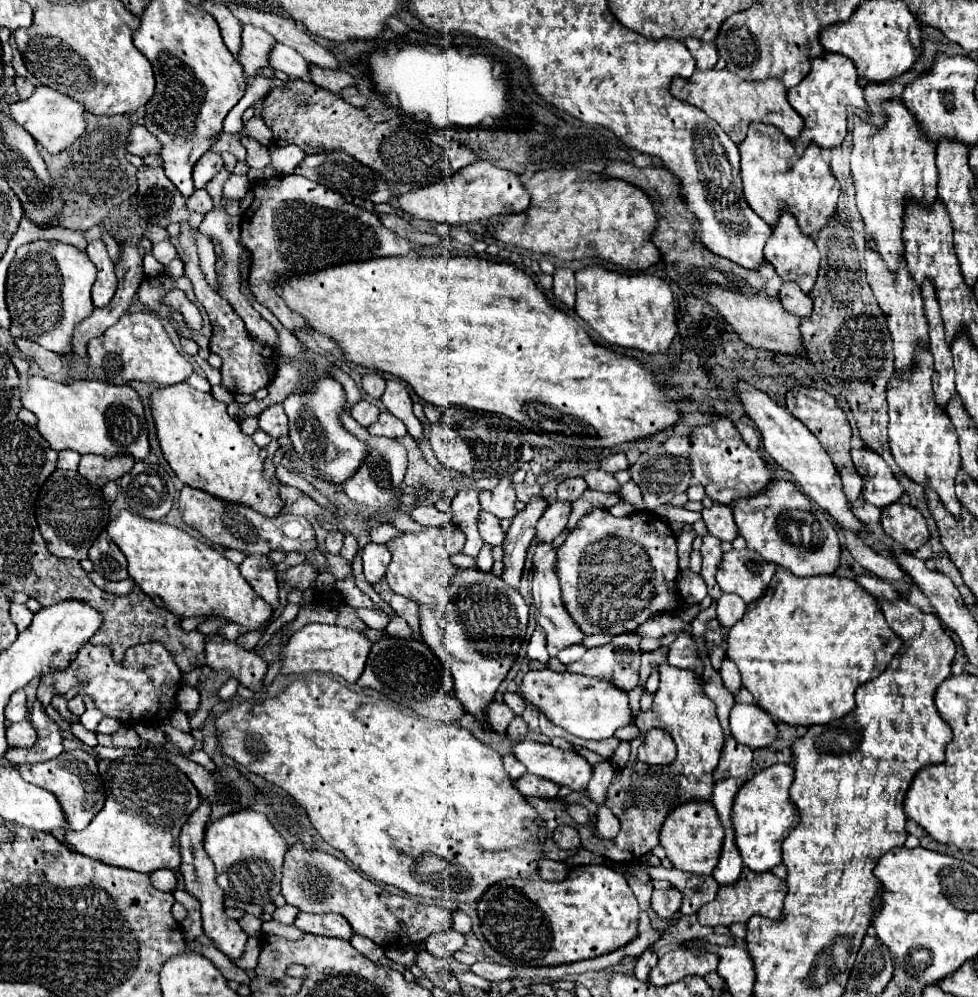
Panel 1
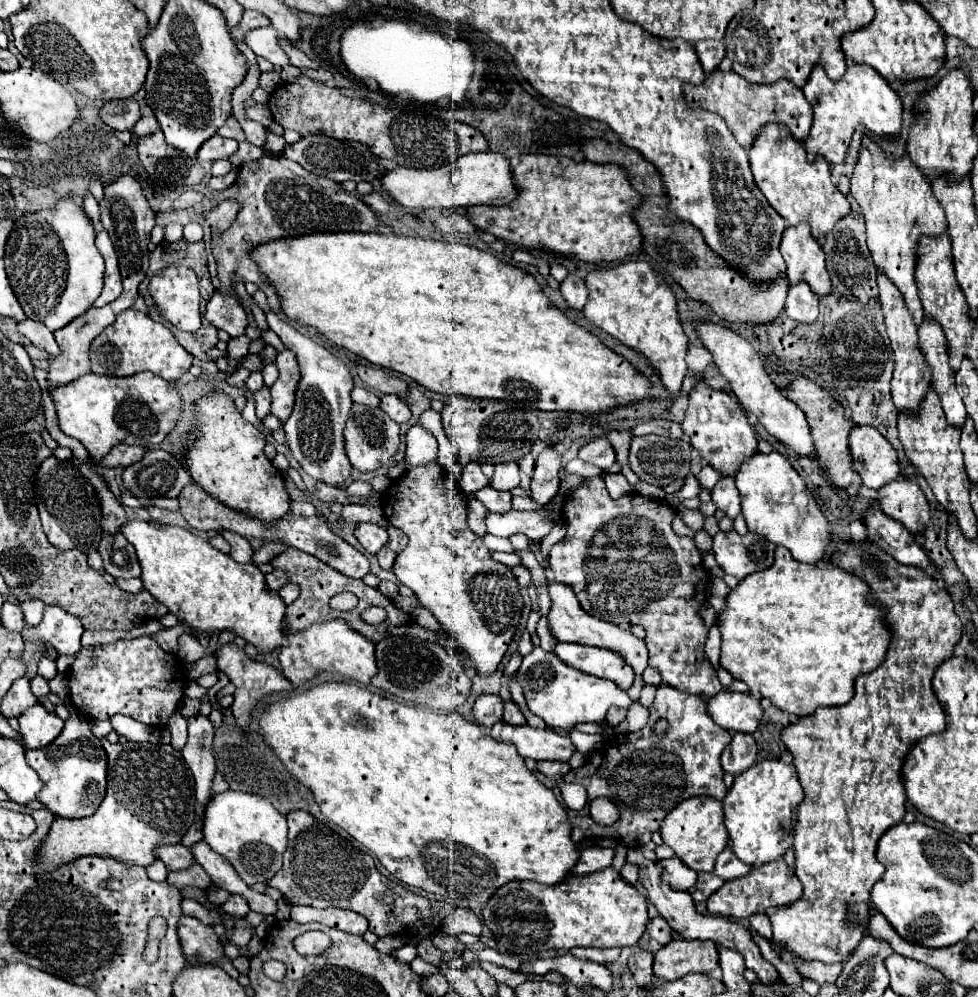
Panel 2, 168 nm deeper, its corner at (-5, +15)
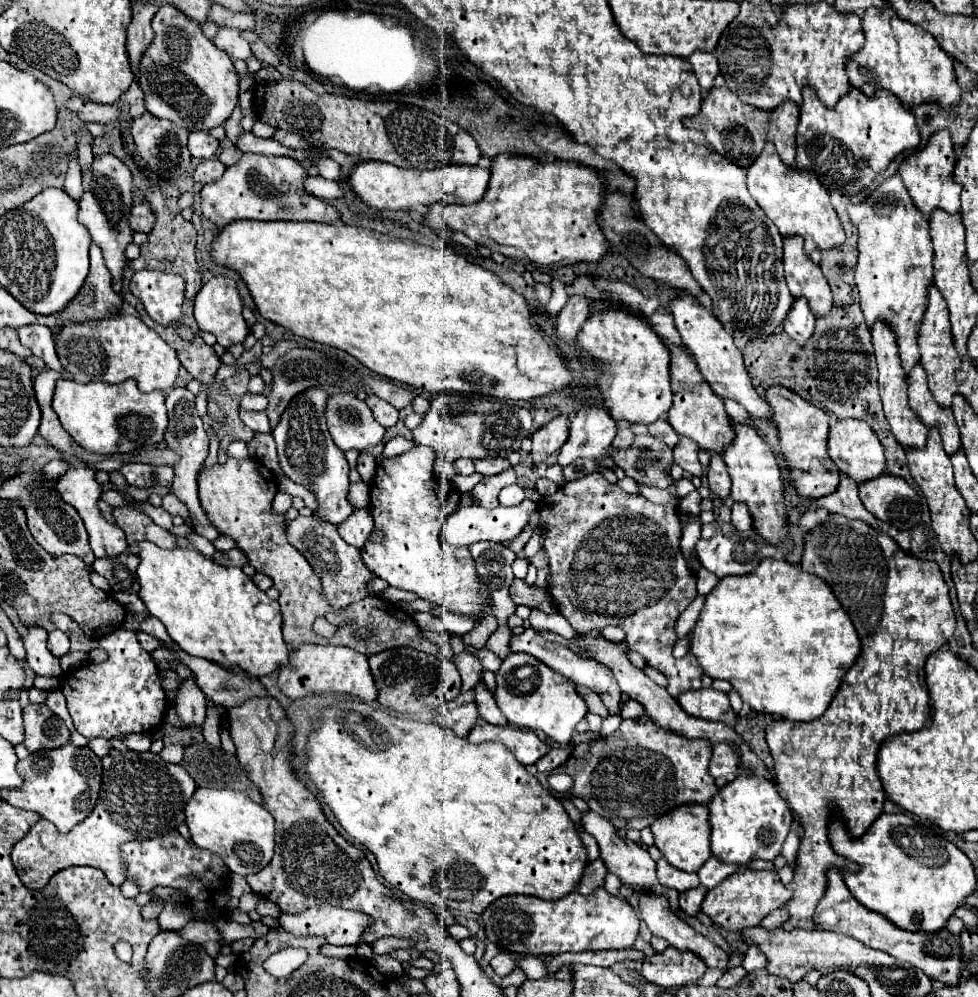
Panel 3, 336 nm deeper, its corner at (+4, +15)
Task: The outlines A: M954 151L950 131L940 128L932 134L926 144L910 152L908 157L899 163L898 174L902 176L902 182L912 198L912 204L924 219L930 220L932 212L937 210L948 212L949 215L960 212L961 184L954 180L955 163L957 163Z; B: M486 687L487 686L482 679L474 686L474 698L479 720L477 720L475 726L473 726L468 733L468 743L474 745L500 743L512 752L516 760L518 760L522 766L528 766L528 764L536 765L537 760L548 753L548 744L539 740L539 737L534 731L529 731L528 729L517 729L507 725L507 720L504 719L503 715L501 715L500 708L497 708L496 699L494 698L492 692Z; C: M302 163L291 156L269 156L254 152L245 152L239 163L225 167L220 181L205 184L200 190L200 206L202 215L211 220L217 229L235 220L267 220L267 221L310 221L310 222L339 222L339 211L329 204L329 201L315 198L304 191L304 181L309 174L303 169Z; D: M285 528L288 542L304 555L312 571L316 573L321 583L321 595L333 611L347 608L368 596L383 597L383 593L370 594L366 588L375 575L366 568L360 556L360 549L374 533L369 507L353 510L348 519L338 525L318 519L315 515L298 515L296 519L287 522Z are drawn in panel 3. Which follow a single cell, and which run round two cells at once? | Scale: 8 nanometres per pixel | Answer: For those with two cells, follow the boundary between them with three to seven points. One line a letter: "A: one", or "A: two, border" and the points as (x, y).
A: one
B: two, border (479, 719), (493, 724), (506, 725)
C: one
D: two, border (337, 525), (336, 529), (339, 535), (347, 543), (359, 549)

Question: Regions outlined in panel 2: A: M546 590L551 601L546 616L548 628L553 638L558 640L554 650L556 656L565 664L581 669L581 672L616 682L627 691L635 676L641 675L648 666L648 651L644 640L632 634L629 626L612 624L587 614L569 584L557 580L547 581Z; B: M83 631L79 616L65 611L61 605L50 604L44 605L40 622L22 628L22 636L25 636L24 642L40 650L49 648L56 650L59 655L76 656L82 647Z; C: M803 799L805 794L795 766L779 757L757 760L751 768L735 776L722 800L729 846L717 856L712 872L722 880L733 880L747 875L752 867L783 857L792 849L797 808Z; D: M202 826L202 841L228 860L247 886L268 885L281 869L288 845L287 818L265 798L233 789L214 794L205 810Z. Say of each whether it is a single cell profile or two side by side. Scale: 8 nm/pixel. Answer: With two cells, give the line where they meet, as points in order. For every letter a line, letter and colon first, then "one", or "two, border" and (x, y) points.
A: two, border (558, 643), (574, 642), (584, 645), (609, 647), (617, 651), (624, 658), (635, 675)
B: one
C: two, border (729, 845), (739, 859), (752, 866)
D: one

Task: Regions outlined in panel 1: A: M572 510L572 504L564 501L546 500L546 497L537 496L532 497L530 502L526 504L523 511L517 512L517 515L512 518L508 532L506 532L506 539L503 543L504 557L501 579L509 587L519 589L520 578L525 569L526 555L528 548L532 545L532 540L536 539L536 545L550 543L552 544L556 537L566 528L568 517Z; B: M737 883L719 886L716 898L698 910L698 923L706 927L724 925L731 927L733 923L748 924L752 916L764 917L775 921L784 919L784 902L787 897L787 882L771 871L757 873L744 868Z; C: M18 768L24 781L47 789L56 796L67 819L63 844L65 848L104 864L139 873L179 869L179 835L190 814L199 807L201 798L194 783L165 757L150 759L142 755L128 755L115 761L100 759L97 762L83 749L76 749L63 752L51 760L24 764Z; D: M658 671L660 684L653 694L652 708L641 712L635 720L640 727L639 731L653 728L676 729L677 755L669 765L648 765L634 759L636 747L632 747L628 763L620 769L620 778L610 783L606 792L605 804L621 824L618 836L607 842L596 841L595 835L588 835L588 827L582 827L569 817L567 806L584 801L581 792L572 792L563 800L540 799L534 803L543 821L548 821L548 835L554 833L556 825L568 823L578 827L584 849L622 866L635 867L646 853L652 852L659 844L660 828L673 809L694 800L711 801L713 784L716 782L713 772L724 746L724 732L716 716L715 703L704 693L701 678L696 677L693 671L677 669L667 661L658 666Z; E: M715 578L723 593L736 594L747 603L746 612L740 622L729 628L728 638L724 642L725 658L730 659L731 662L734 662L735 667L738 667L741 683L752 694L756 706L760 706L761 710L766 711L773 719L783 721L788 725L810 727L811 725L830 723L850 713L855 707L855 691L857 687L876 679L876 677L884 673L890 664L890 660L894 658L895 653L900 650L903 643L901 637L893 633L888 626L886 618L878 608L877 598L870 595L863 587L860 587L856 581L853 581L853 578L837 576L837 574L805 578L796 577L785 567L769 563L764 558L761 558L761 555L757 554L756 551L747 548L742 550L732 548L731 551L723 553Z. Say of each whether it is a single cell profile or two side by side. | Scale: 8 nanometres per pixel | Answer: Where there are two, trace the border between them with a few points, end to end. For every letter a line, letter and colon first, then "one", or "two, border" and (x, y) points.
A: two, border (550, 501), (535, 523), (535, 537)
B: one
C: two, border (97, 762), (97, 769), (105, 791), (103, 805), (82, 830), (66, 829)
D: one
E: two, border (777, 566), (763, 594), (758, 599), (747, 603)

